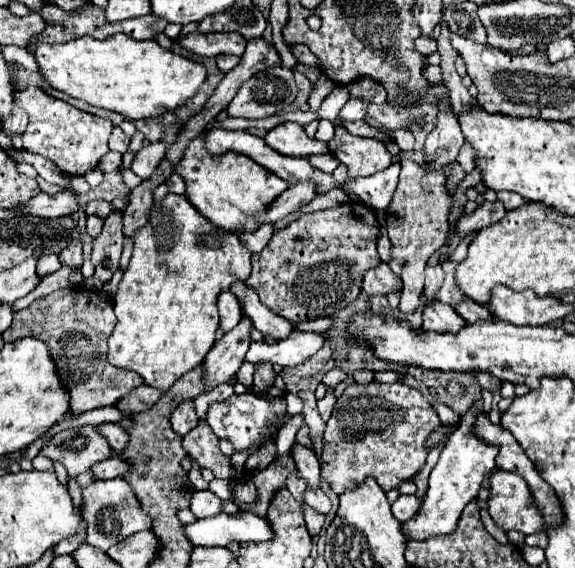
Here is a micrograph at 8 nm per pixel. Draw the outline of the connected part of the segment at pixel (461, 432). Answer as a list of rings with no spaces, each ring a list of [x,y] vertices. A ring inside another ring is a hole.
[[[477,401],[473,405],[473,409],[469,409],[463,415],[459,427],[449,435],[449,439],[441,451],[441,457],[429,475],[429,487],[423,495],[421,509],[415,513],[413,519],[401,523],[401,531],[407,541],[423,541],[423,539],[429,539],[435,535],[453,533],[457,527],[457,521],[461,517],[461,511],[465,509],[467,503],[471,503],[477,497],[483,479],[487,475],[491,475],[491,471],[495,469],[497,447],[481,443],[481,439],[477,439],[473,435],[475,415],[481,411],[481,407],[483,407],[483,403]]]

